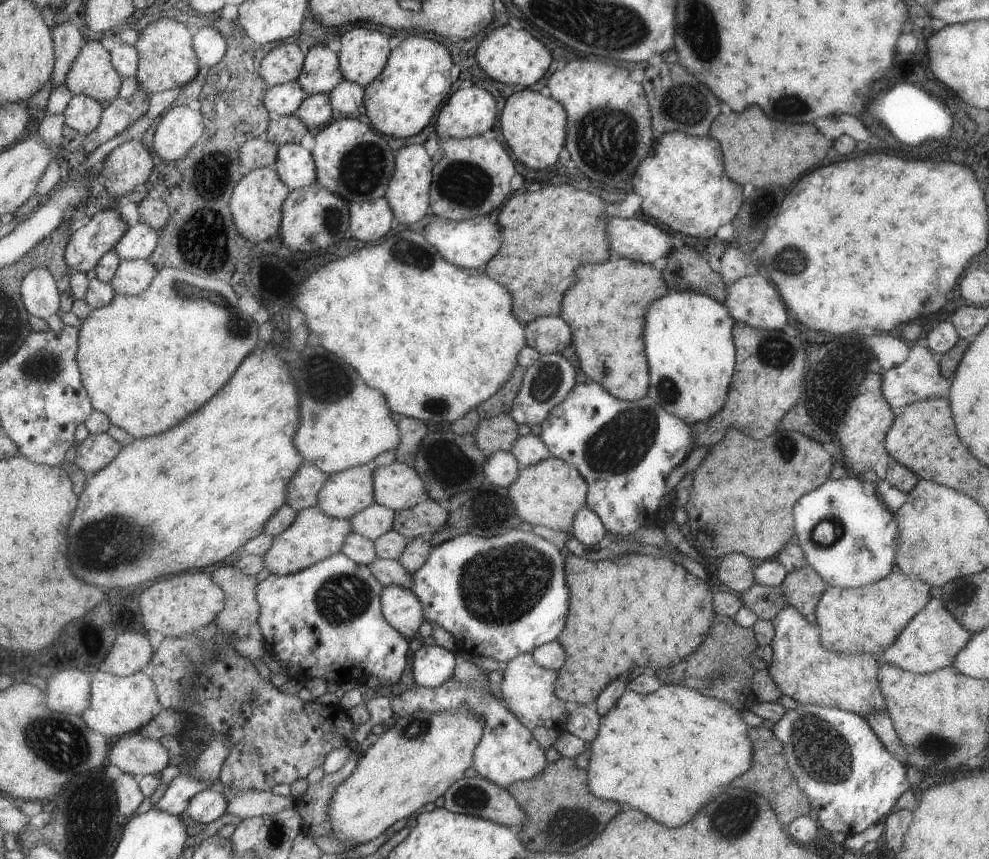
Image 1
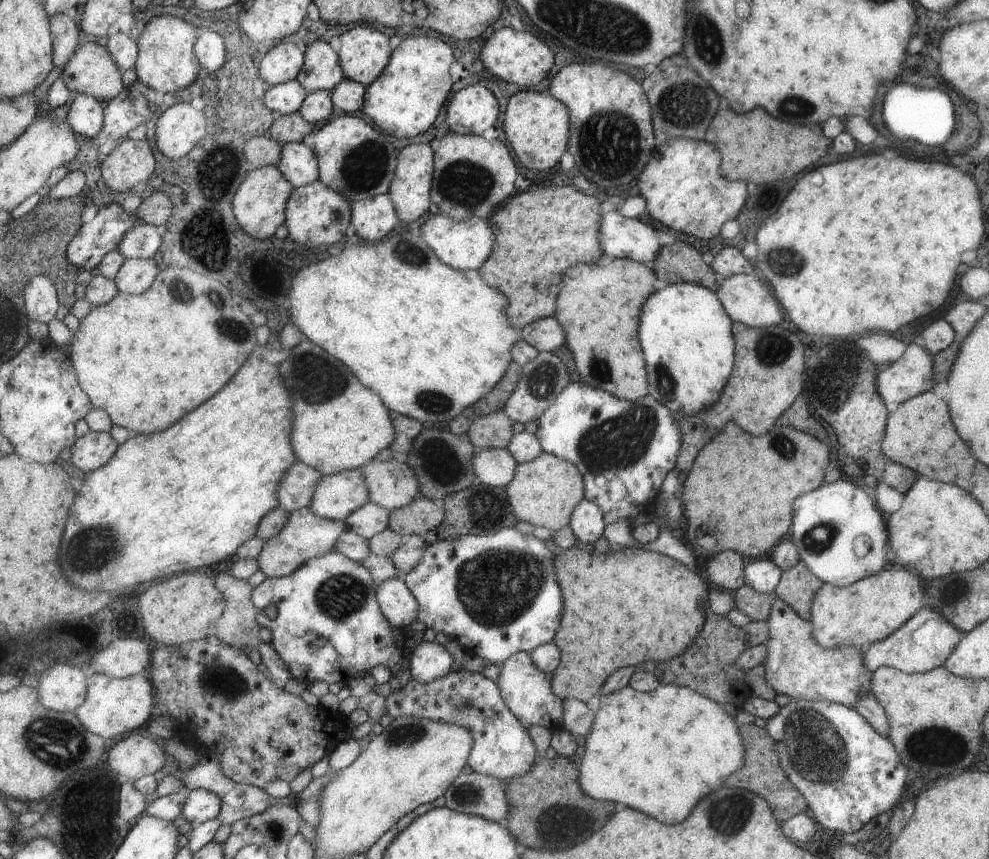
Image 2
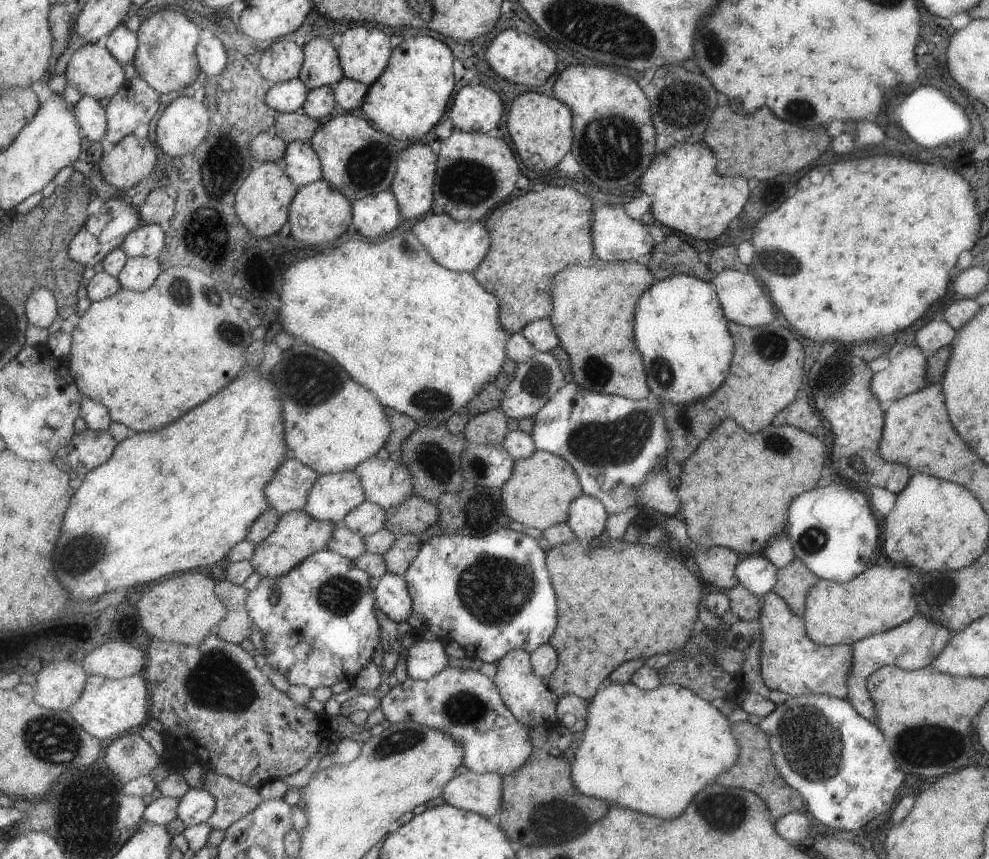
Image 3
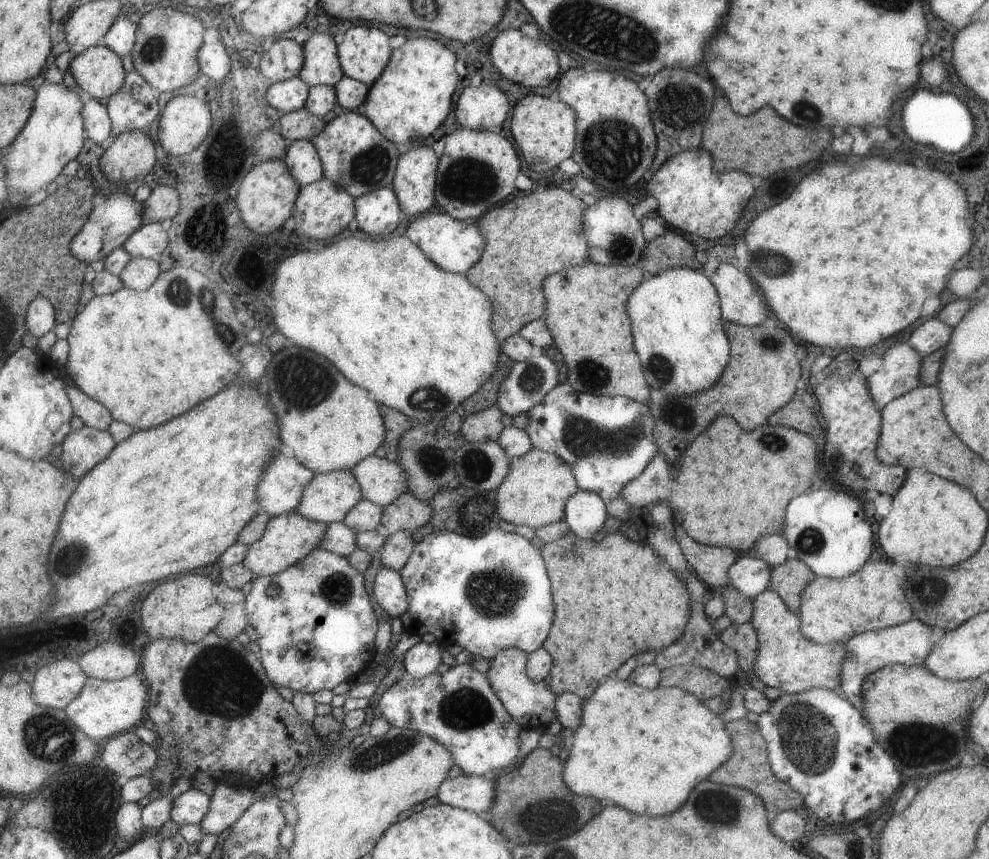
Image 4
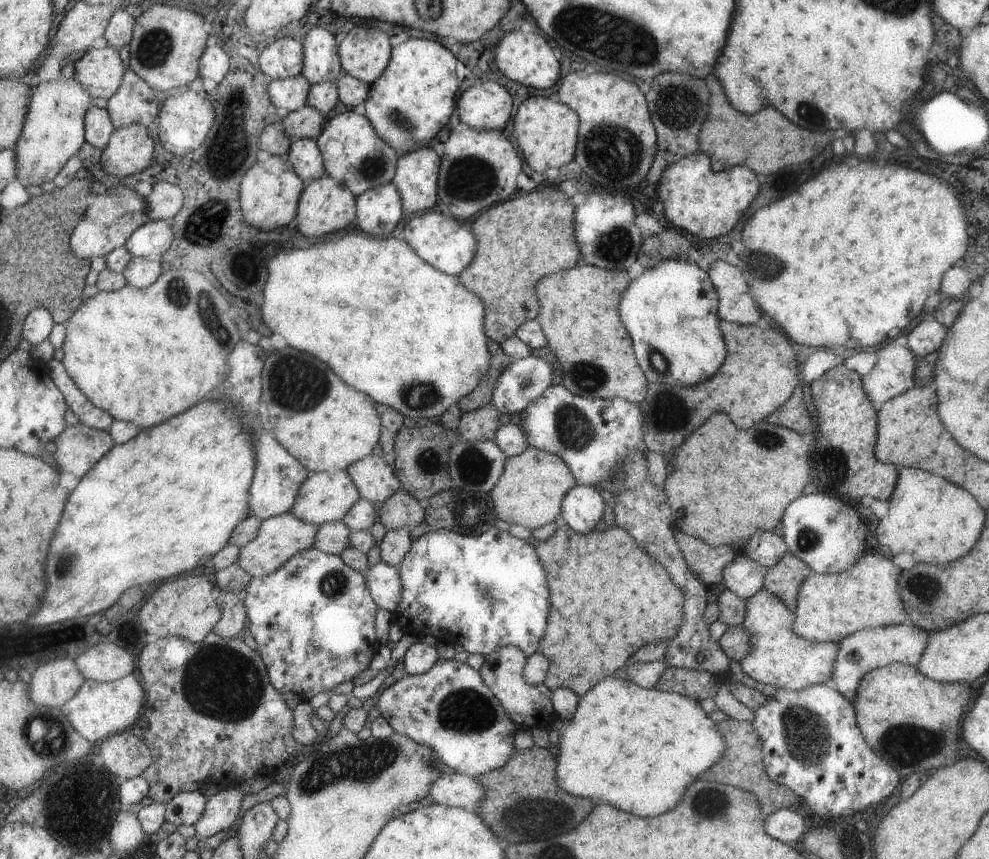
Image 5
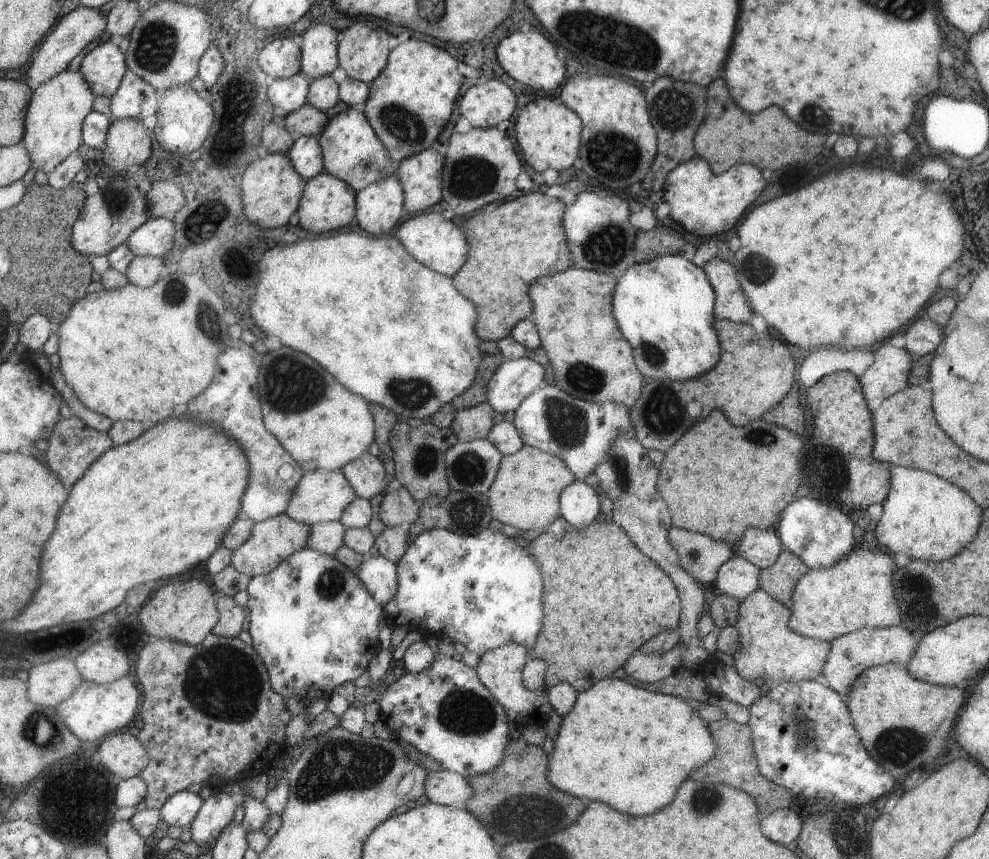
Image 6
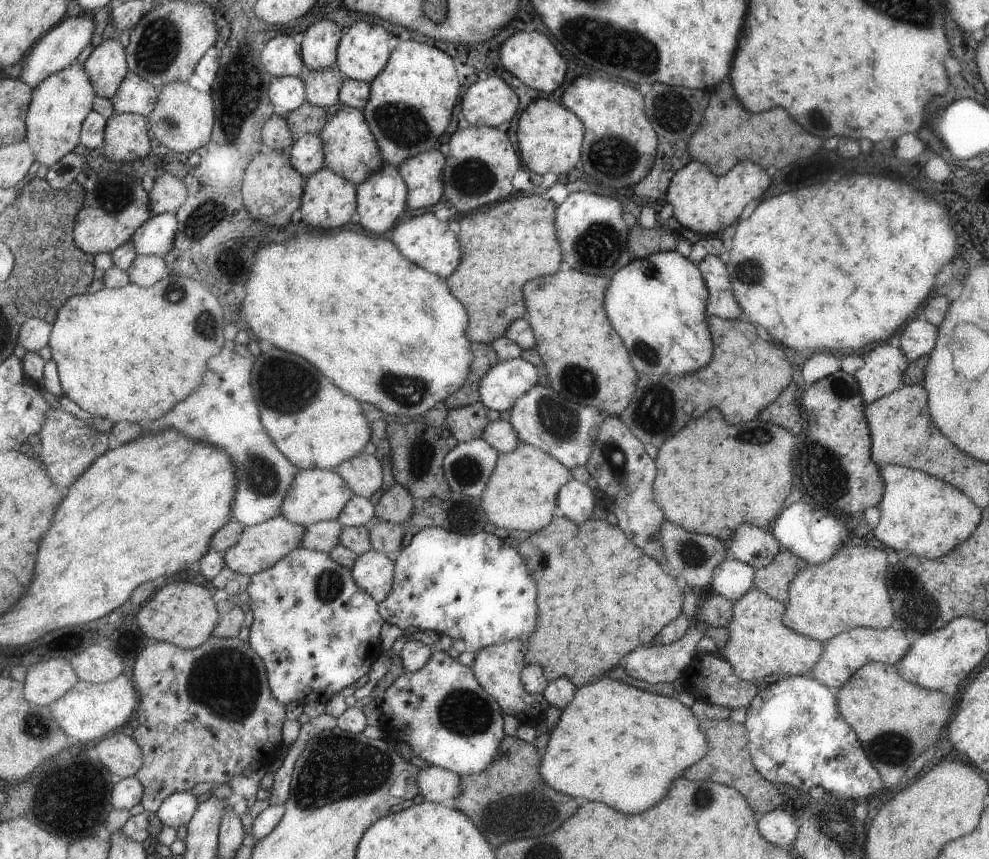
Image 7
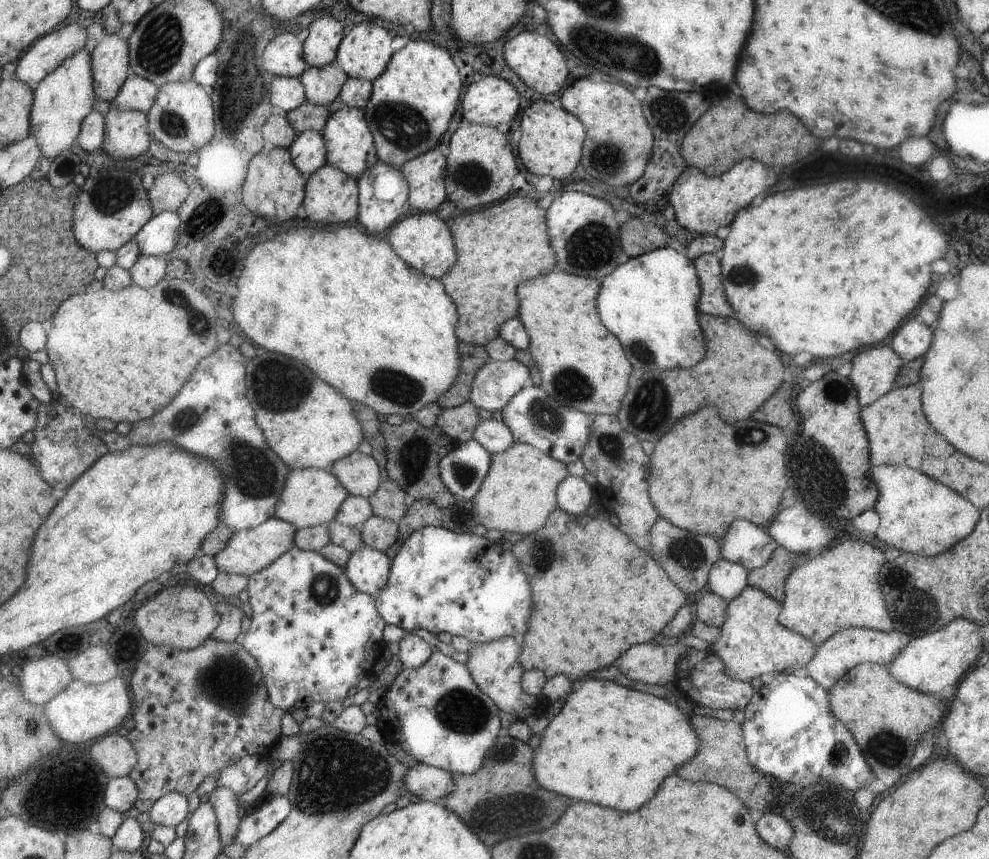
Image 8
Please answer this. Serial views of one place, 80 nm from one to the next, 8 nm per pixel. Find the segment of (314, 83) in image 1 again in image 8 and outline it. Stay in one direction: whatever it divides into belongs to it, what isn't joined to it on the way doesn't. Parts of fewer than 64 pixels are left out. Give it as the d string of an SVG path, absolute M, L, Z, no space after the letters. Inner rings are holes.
M333 18L315 20L309 26L304 53L309 67L324 67L336 62L344 39L343 26Z

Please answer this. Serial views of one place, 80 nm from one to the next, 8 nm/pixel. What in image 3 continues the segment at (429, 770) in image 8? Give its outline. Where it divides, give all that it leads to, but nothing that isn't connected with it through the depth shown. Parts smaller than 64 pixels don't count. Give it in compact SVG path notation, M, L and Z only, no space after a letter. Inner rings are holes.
M463 772L443 786L441 796L449 806L490 819L500 810L502 776L497 773Z

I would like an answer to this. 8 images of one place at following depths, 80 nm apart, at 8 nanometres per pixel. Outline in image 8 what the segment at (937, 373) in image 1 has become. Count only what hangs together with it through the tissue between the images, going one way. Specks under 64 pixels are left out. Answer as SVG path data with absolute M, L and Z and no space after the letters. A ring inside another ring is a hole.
M889 345L875 346L859 352L850 361L851 371L847 376L856 391L861 406L870 405L895 387L896 378L905 364Z

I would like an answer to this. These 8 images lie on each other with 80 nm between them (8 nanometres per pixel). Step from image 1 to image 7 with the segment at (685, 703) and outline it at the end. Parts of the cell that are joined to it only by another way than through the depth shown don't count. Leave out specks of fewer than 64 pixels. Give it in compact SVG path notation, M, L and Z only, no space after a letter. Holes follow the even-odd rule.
M596 678L595 682L575 690L573 700L561 710L559 721L548 734L547 746L541 752L541 777L547 786L561 794L603 802L627 814L643 812L667 794L673 778L706 753L709 744L698 721L690 708L674 696L641 692L613 679Z

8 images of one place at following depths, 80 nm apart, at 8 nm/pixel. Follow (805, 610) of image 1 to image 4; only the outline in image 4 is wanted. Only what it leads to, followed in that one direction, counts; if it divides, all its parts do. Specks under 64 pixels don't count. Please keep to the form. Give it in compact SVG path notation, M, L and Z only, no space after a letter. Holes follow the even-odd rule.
M790 555L785 562L771 568L768 588L775 591L786 606L798 615L800 594L814 576L812 570L803 561Z

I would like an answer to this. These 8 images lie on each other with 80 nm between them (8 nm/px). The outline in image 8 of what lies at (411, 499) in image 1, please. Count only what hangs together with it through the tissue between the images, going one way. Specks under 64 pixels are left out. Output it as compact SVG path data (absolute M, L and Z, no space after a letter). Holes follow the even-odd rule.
M360 451L337 461L331 468L331 472L339 478L343 486L351 495L370 497L375 494L382 485L381 468L372 455L366 455Z

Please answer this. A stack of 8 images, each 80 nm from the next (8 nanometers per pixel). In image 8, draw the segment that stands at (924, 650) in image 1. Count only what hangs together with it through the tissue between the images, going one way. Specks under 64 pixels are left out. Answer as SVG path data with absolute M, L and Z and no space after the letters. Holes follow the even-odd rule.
M849 627L841 629L838 633L827 638L821 645L818 645L814 658L805 666L802 673L814 679L825 689L835 685L847 672L855 665L862 663L877 663L888 665L912 639L907 633L900 633L895 629L889 632L864 629L859 627Z

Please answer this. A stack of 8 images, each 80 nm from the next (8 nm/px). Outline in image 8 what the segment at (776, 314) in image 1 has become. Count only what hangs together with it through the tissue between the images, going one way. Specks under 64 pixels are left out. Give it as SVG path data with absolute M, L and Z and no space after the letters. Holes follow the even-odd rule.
M705 253L695 257L692 261L702 290L696 309L701 314L714 317L733 316L734 310L724 295L719 256L713 253Z

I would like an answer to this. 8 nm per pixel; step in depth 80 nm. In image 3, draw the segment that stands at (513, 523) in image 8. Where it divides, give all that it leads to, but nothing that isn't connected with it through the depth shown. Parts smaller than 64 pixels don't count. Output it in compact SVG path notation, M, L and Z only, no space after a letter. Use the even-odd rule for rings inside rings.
M535 450L526 459L514 461L509 480L500 488L505 514L529 528L541 531L566 522L570 502L582 493L577 472L566 459L547 451Z

